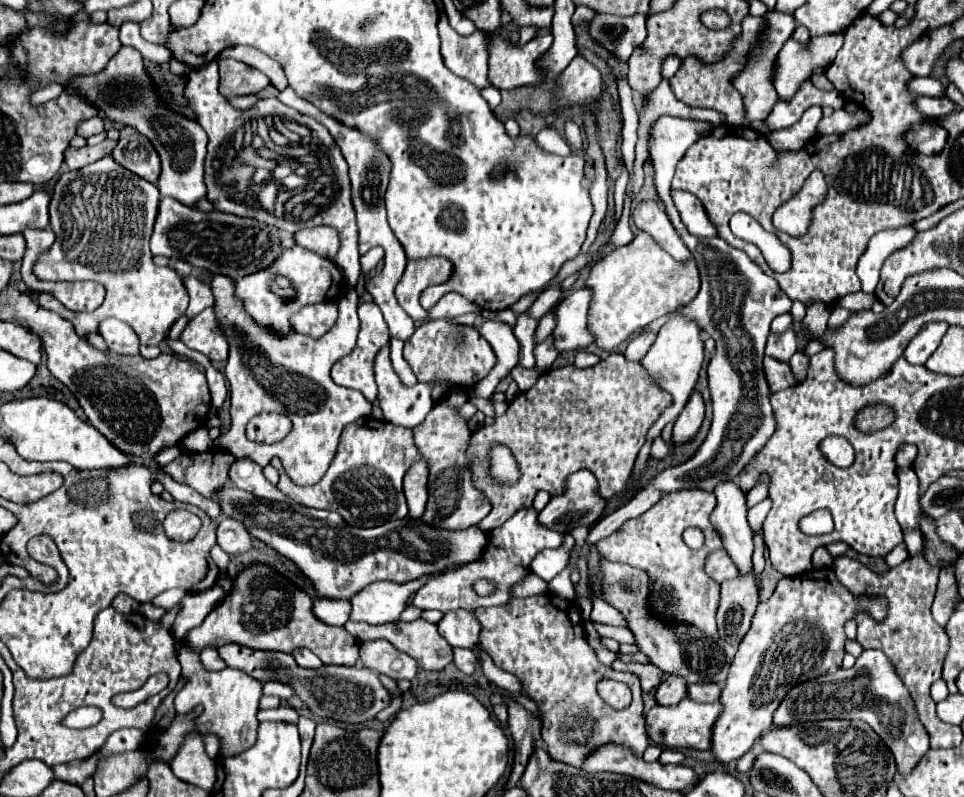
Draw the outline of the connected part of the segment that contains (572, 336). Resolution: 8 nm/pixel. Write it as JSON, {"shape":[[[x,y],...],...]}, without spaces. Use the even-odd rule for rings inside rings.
{"shape":[[[589,287],[571,291],[557,309],[557,327],[553,331],[555,335],[555,347],[559,351],[569,349],[585,349],[595,341],[595,335],[591,335],[587,327],[587,313],[591,305],[591,291]]]}

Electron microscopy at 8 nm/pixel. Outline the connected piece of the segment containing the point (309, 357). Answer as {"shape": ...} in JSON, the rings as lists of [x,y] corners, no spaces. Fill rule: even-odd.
{"shape":[[[215,275],[211,281],[211,291],[215,295],[215,313],[221,321],[221,327],[227,333],[229,341],[229,359],[225,375],[231,385],[231,429],[221,435],[215,443],[235,457],[251,457],[251,449],[257,449],[253,459],[263,468],[271,457],[279,457],[287,475],[293,483],[313,485],[329,469],[337,437],[341,435],[347,423],[357,421],[359,417],[369,417],[371,407],[367,399],[353,389],[345,389],[333,383],[329,371],[335,361],[351,353],[357,343],[359,319],[357,319],[357,293],[349,289],[339,301],[339,319],[331,331],[323,337],[313,339],[309,335],[287,335],[273,337],[263,327],[251,321],[249,315],[241,309],[241,303],[233,295],[233,281],[223,275]],[[259,411],[277,411],[291,419],[293,427],[285,439],[271,445],[253,443],[245,435],[245,425]]]}

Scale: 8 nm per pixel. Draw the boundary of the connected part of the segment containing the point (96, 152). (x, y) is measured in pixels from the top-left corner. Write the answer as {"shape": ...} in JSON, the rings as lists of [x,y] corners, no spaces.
{"shape":[[[105,139],[97,145],[85,145],[85,147],[69,147],[65,151],[65,163],[69,169],[81,169],[93,161],[98,161],[99,159],[110,155],[111,151],[117,145],[117,141],[109,141]]]}

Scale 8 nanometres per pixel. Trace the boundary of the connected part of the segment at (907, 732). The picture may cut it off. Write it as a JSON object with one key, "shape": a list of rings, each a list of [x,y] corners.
{"shape":[[[865,649],[851,669],[839,669],[835,673],[827,673],[793,687],[775,711],[773,725],[789,727],[793,723],[809,723],[823,719],[865,721],[891,749],[897,761],[897,771],[901,775],[909,775],[909,771],[913,771],[913,767],[929,751],[929,735],[923,723],[917,719],[915,703],[905,683],[901,683],[891,659],[883,651]]]}

